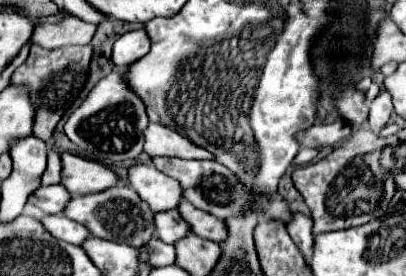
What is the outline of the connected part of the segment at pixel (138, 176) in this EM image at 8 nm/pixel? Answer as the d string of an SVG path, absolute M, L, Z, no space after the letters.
M151 163L129 167L129 183L155 213L175 209L183 199L181 185L157 171Z

